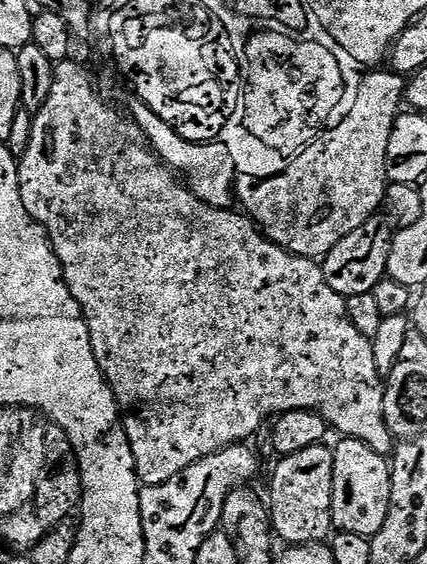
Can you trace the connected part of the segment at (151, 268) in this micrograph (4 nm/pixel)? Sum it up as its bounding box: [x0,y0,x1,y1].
[18,57,397,487]

